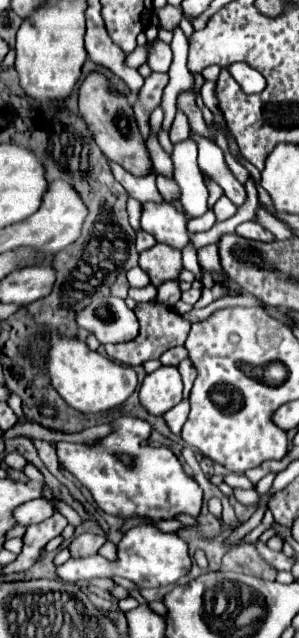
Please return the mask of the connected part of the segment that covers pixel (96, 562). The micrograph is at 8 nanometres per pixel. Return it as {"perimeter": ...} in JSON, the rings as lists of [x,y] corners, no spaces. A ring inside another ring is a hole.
{"perimeter":[[[138,524],[130,528],[118,544],[116,560],[102,558],[100,554],[86,556],[86,558],[70,558],[62,566],[58,566],[58,578],[64,582],[78,582],[78,580],[92,580],[92,578],[112,578],[120,576],[132,580],[140,588],[158,588],[176,584],[180,576],[190,570],[190,554],[188,542],[178,536],[178,532],[162,532],[154,524]]]}

